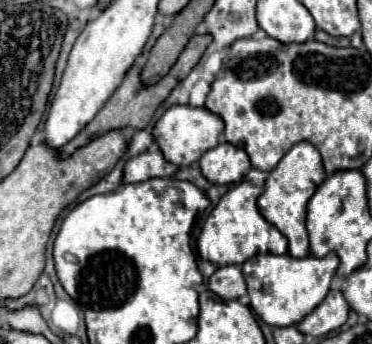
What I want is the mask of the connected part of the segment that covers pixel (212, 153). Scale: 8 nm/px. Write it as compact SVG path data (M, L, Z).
M222 142L216 148L208 150L198 160L198 164L204 178L212 184L236 184L252 168L244 148L238 148L228 142Z

